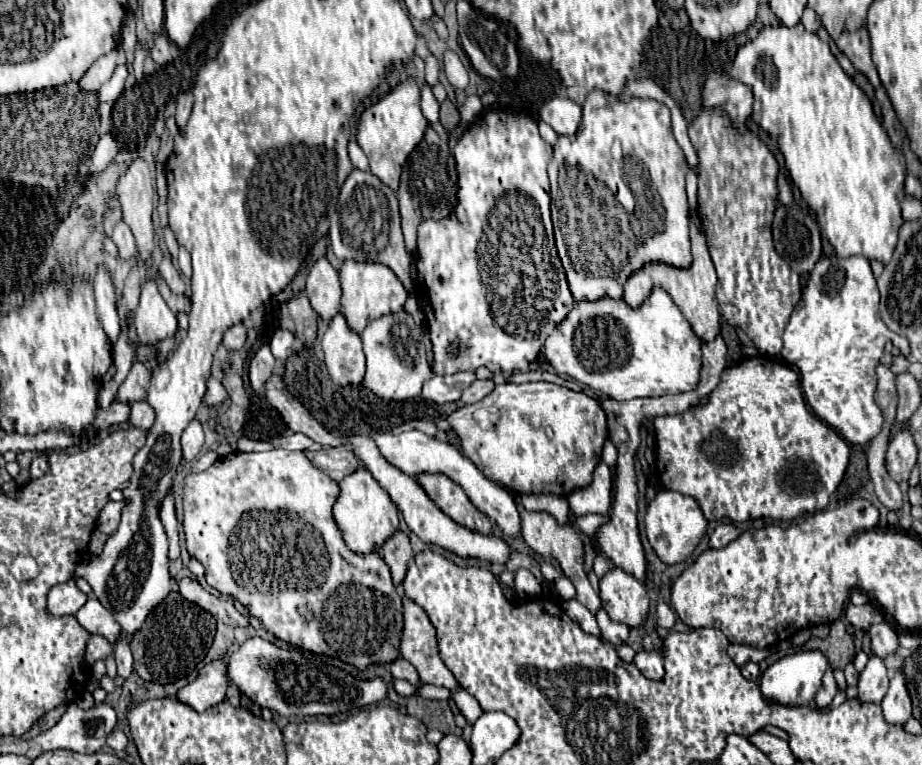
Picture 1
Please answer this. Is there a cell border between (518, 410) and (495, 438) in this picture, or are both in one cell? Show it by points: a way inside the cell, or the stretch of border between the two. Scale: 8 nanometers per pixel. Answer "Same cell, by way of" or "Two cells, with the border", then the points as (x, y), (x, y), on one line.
Same cell, by way of (516, 439)

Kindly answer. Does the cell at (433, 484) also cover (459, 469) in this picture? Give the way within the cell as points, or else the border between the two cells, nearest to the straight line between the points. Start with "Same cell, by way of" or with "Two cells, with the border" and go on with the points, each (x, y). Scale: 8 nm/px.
Two cells, with the border (417, 478), (423, 473), (442, 473), (447, 475), (447, 477), (450, 477), (457, 485), (463, 488), (471, 503), (481, 513), (485, 513), (487, 517)

